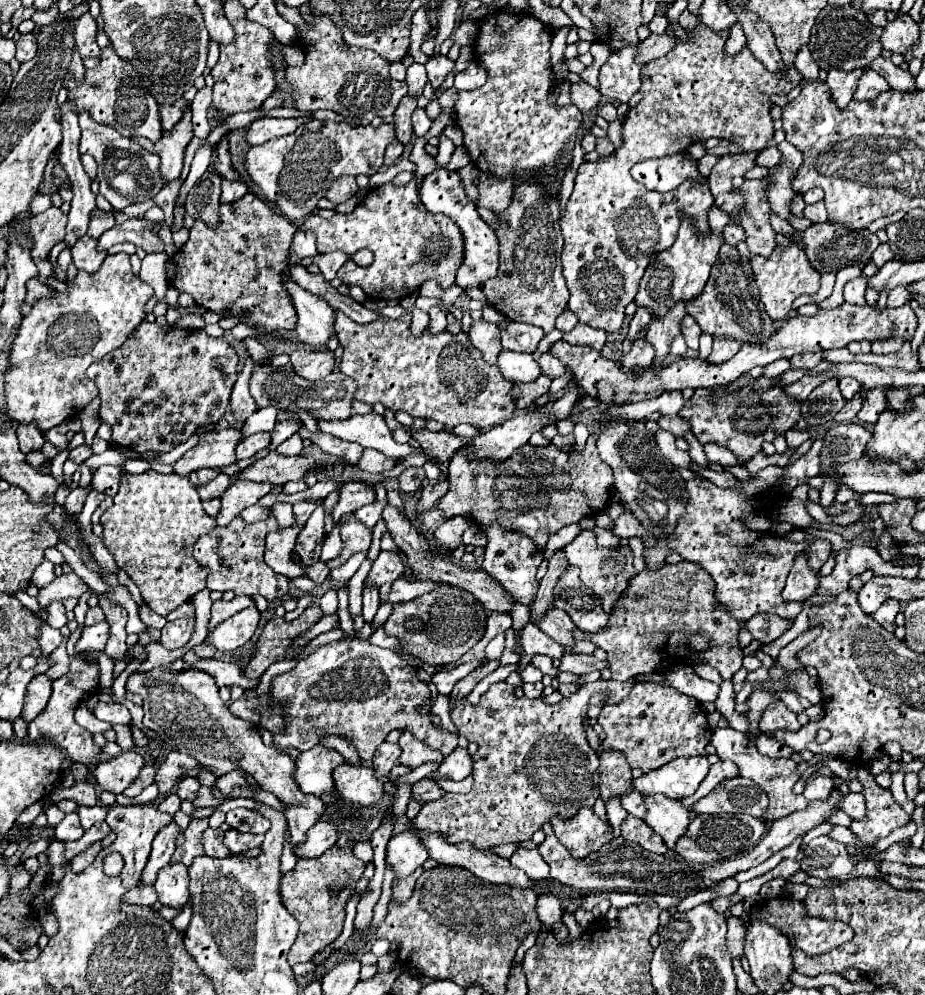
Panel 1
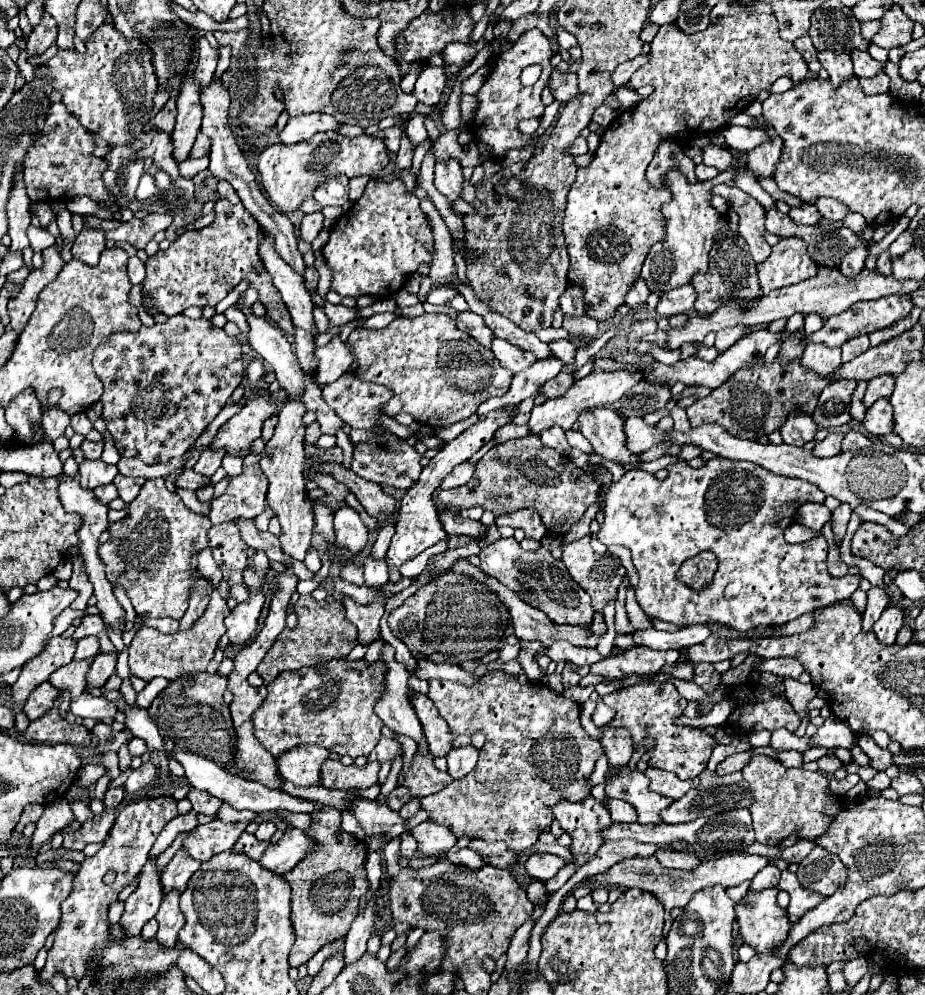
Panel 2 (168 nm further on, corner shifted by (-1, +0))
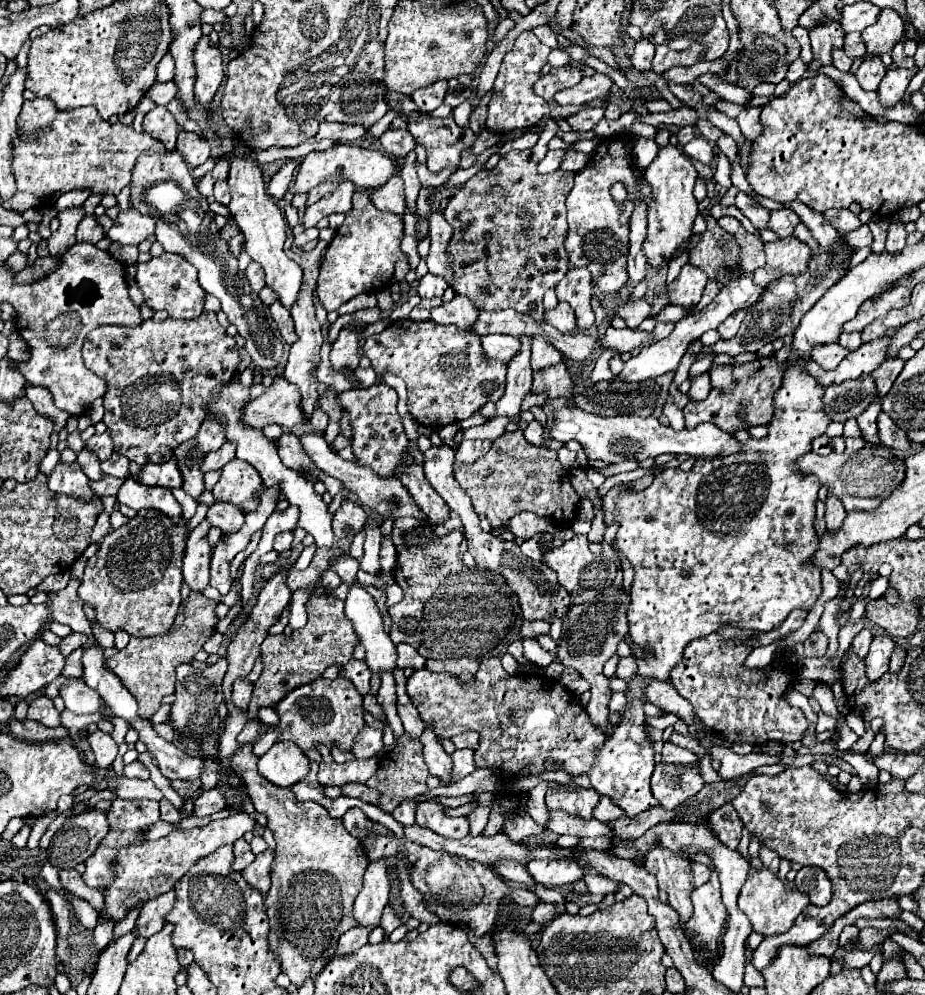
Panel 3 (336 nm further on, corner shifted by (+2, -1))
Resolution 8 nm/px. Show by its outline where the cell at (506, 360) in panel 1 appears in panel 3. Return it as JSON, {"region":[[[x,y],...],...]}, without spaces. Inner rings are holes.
{"region":[[[485,335],[481,337],[483,349],[487,357],[499,359],[499,361],[509,361],[517,351],[519,351],[519,339],[513,335]]]}

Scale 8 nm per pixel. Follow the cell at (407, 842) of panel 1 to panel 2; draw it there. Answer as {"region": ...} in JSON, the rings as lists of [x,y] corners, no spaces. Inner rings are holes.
{"region":[[[430,820],[418,824],[412,830],[412,836],[416,838],[416,852],[420,856],[438,856],[448,852],[456,844],[456,838],[448,828],[442,828]]]}

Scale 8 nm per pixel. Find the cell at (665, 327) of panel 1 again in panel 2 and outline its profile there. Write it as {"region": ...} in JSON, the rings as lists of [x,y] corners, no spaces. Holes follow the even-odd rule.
{"region":[[[692,284],[682,286],[682,288],[674,288],[674,290],[670,290],[670,292],[660,300],[656,312],[658,312],[662,318],[670,318],[670,316],[674,316],[674,314],[684,314],[684,312],[690,312],[690,310],[692,310],[694,300],[696,300],[696,296],[694,296]]]}

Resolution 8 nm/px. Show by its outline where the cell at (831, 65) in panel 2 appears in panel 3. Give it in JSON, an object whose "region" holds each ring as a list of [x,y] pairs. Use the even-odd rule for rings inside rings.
{"region":[[[825,21],[809,31],[813,57],[819,59],[823,65],[831,65],[831,51],[843,45],[843,29],[837,21]]]}

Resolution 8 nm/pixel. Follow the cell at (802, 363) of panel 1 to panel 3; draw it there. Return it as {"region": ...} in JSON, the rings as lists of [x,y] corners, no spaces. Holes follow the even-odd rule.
{"region":[[[839,343],[835,345],[821,345],[821,347],[815,347],[815,353],[813,353],[813,359],[823,367],[823,369],[835,369],[845,357],[849,355],[849,351],[845,347],[841,347]]]}

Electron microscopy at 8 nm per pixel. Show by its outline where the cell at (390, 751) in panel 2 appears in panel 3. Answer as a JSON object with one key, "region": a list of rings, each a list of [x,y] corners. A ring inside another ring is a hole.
{"region":[[[365,725],[355,737],[355,745],[353,745],[351,753],[357,759],[371,759],[371,757],[375,757],[383,749],[383,739],[381,737],[383,737],[381,729],[373,729],[373,727]]]}

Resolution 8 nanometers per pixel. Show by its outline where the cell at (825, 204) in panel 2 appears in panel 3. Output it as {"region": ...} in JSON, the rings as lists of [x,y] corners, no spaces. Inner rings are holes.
{"region":[[[829,209],[827,213],[823,213],[825,219],[839,231],[839,233],[847,233],[847,231],[855,231],[859,229],[863,223],[859,221],[859,217],[855,213],[851,213],[849,209]]]}

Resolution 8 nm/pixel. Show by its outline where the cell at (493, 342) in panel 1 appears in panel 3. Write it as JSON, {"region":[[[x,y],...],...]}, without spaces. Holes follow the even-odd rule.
{"region":[[[455,295],[451,301],[431,309],[431,321],[439,325],[457,325],[459,329],[471,331],[471,321],[475,321],[477,309],[473,301],[465,295]]]}

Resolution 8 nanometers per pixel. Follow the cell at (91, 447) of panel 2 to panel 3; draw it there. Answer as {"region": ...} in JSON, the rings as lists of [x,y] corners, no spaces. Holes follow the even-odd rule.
{"region":[[[107,429],[103,435],[93,435],[93,437],[87,441],[87,447],[89,447],[89,449],[95,449],[99,461],[109,459],[111,453],[113,453],[113,441],[111,441],[109,429]]]}

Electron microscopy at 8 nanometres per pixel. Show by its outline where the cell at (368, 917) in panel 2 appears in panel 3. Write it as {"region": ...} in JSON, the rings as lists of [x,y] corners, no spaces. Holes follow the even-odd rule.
{"region":[[[385,859],[369,861],[363,891],[355,899],[355,919],[361,925],[379,925],[383,907],[389,901],[389,877]]]}

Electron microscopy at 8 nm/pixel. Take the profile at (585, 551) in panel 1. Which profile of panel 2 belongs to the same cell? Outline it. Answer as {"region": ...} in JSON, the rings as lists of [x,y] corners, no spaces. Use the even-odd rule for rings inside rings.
{"region":[[[584,536],[582,540],[576,540],[576,542],[572,542],[572,544],[566,544],[566,546],[564,546],[564,552],[562,552],[562,562],[564,562],[564,566],[568,568],[570,576],[590,594],[590,598],[592,598],[592,608],[594,608],[596,612],[600,612],[610,600],[614,600],[616,590],[618,590],[618,586],[620,586],[620,582],[622,582],[622,578],[624,578],[624,574],[626,574],[626,568],[622,566],[620,558],[614,556],[614,554],[598,556],[598,554],[592,550],[590,540],[592,540],[590,536]]]}

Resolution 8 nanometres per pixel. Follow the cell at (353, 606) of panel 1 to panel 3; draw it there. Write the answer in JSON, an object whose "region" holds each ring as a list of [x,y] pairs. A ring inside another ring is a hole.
{"region":[[[309,431],[309,433],[301,435],[299,441],[301,441],[303,451],[311,457],[311,461],[313,461],[321,471],[325,471],[327,475],[339,479],[345,489],[353,491],[353,493],[361,499],[361,503],[363,503],[365,507],[369,507],[369,509],[375,511],[375,513],[381,513],[383,519],[387,519],[387,517],[399,519],[399,517],[405,517],[405,515],[409,515],[409,513],[413,513],[413,517],[419,519],[419,521],[425,521],[425,519],[427,519],[427,515],[421,511],[421,507],[415,503],[415,499],[413,499],[411,493],[407,491],[407,487],[405,487],[397,477],[379,477],[379,475],[377,475],[375,471],[371,471],[369,467],[361,467],[361,465],[355,465],[353,461],[341,459],[337,453],[331,451],[331,447],[329,447],[327,441],[323,439],[323,435],[317,433],[317,431]]]}

